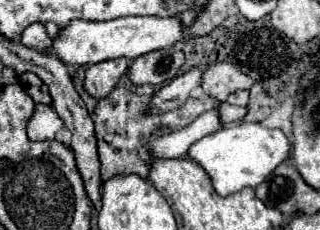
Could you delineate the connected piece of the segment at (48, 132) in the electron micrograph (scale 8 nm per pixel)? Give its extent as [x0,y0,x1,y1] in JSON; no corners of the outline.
[27,103,63,141]

